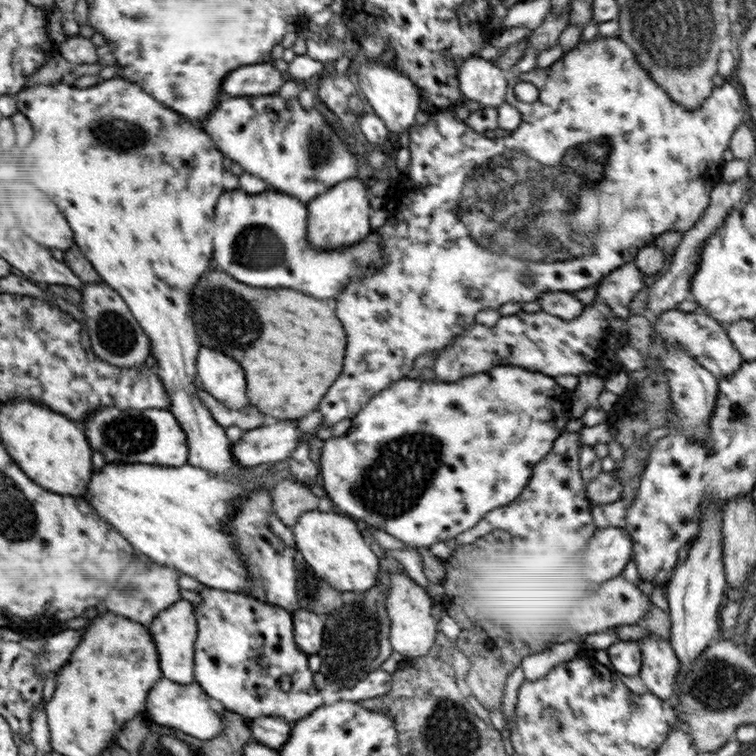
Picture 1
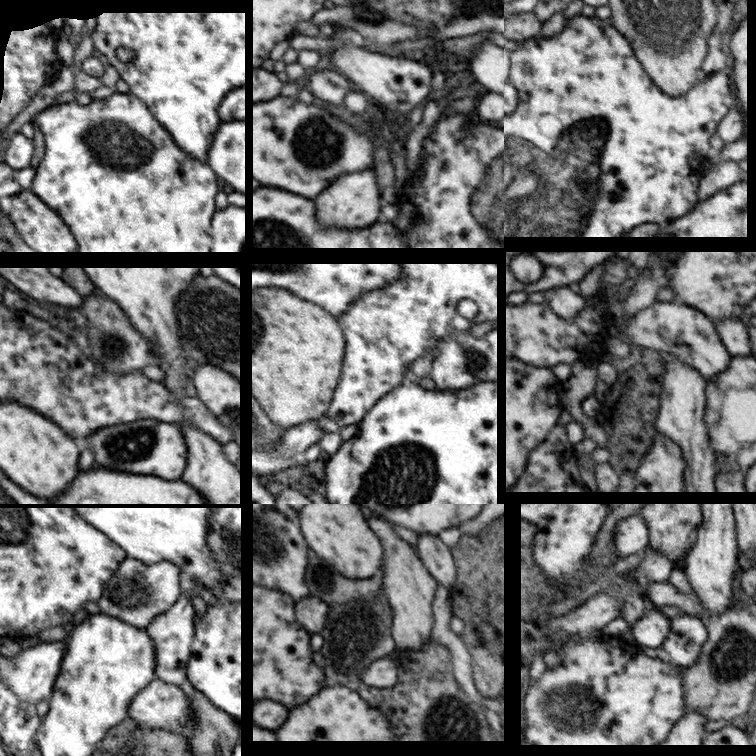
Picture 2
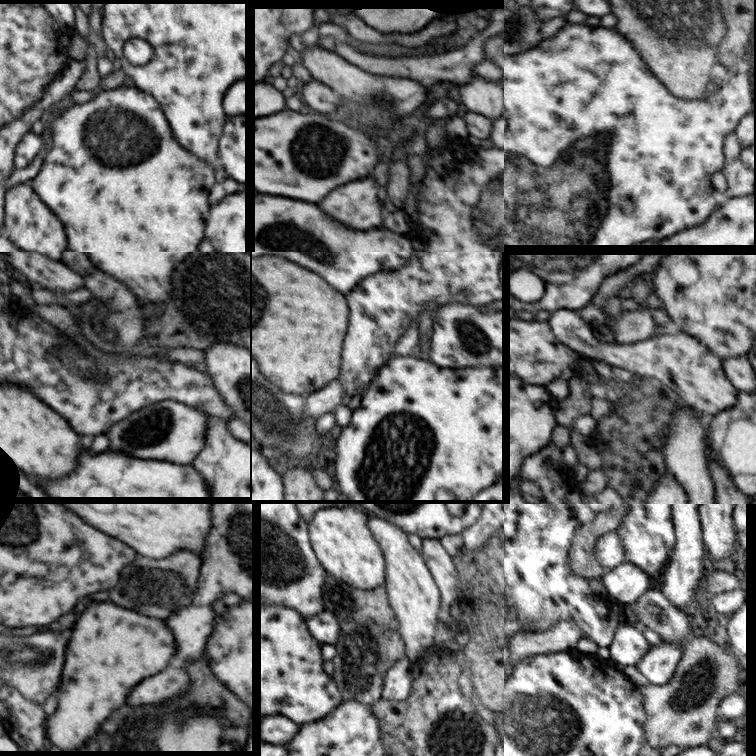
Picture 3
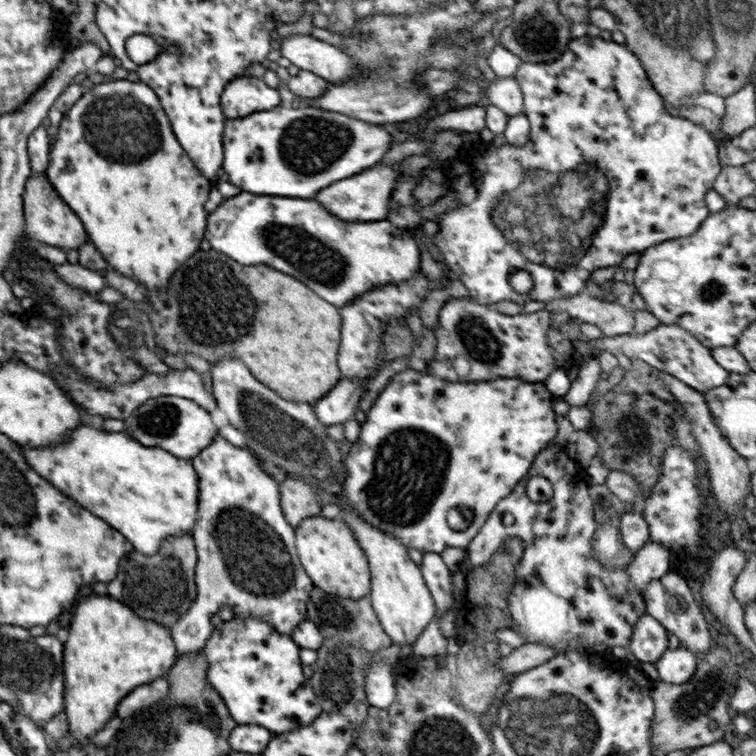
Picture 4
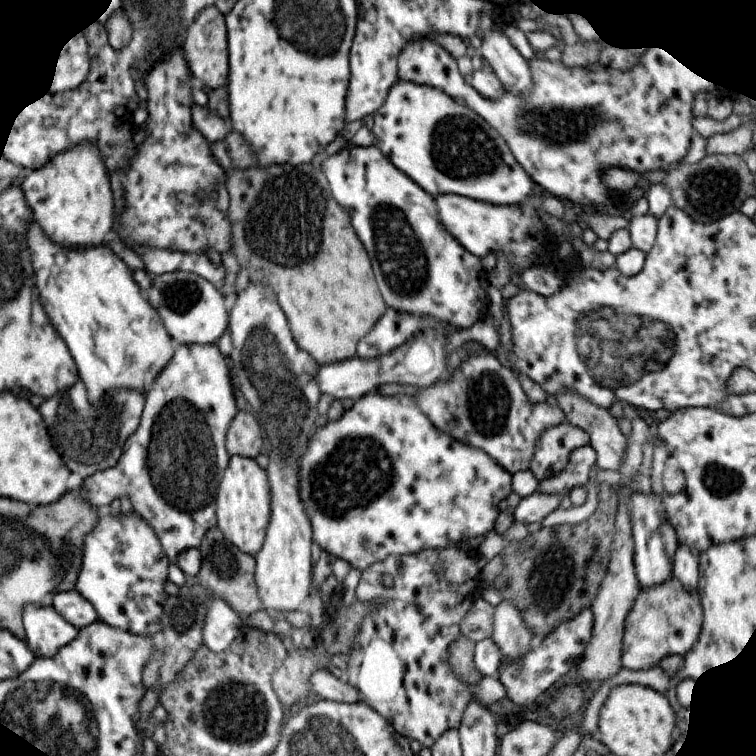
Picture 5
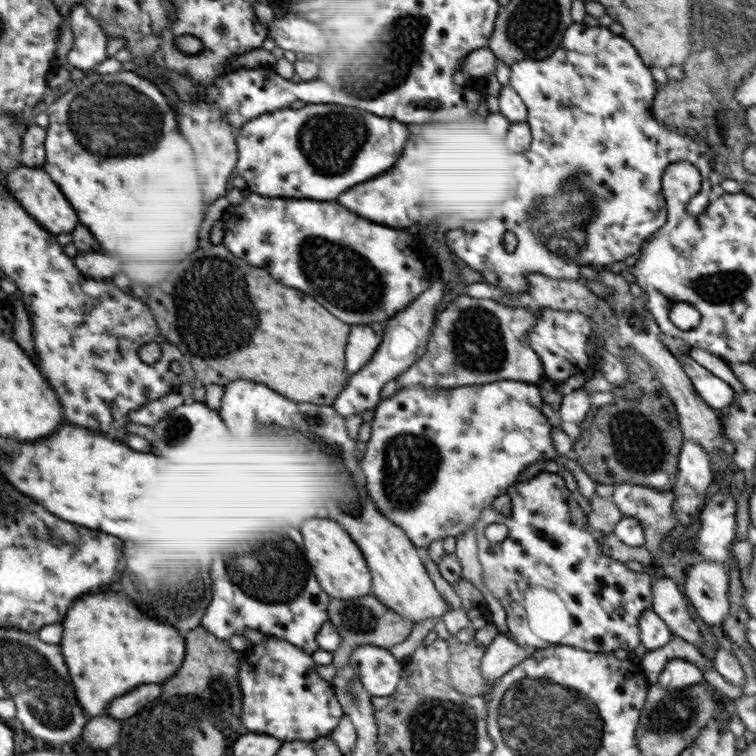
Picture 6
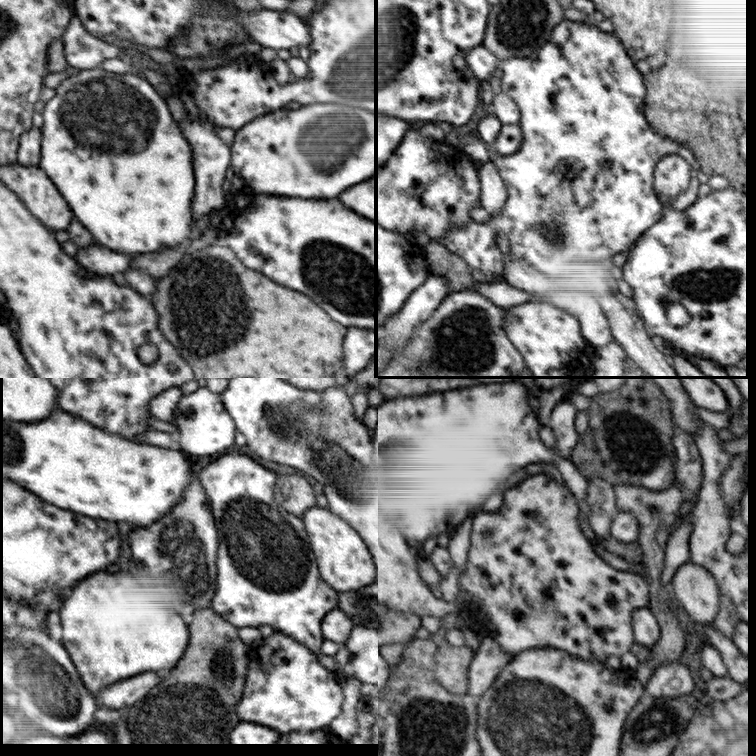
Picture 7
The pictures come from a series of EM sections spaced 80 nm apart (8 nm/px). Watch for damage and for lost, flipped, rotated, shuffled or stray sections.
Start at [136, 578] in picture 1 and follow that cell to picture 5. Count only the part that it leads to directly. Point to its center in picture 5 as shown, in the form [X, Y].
[95, 440]

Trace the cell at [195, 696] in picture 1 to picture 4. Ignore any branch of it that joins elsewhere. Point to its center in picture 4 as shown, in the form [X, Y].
[148, 695]

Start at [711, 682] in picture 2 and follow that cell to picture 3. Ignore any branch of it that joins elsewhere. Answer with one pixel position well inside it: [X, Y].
[683, 712]

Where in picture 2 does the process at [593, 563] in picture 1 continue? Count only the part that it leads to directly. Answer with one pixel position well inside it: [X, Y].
[632, 535]

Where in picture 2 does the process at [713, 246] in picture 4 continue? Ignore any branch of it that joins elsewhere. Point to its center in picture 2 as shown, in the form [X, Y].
[723, 260]

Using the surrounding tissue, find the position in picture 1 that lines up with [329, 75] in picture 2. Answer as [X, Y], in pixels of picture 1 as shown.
[334, 74]

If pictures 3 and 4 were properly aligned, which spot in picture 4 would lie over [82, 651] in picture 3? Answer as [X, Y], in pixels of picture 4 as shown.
[82, 657]

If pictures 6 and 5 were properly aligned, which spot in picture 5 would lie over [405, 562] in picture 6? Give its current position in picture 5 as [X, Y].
[298, 551]

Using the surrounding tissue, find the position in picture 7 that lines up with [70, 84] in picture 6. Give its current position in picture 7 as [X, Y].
[65, 84]

